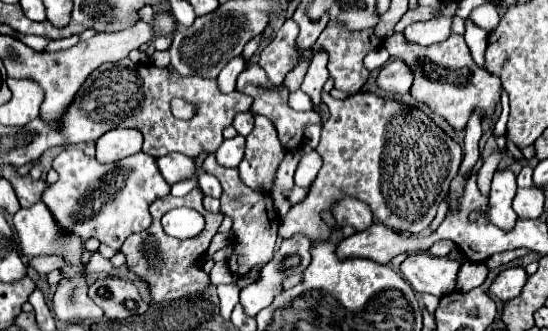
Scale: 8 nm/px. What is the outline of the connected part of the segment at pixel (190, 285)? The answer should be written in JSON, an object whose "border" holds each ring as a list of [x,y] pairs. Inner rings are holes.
{"border":[[[195,188],[193,192],[189,192],[183,198],[175,198],[175,196],[169,194],[165,198],[155,200],[151,204],[151,216],[153,216],[151,226],[145,232],[131,234],[121,246],[121,252],[127,256],[127,266],[135,274],[139,274],[143,280],[147,280],[147,284],[151,288],[151,296],[153,296],[155,302],[175,300],[175,298],[181,298],[181,296],[187,296],[187,294],[199,294],[209,284],[209,276],[203,270],[199,270],[197,260],[207,252],[209,242],[217,234],[217,228],[219,228],[219,224],[223,220],[223,214],[207,212],[203,208],[203,204],[201,204],[201,198],[203,198],[203,192],[199,188]],[[179,206],[187,206],[187,208],[193,208],[193,210],[203,214],[205,228],[203,228],[203,232],[199,236],[193,236],[193,238],[187,238],[187,240],[179,240],[179,238],[171,238],[171,236],[167,236],[163,232],[163,226],[161,226],[163,214],[173,210],[173,208],[179,208]]]}

